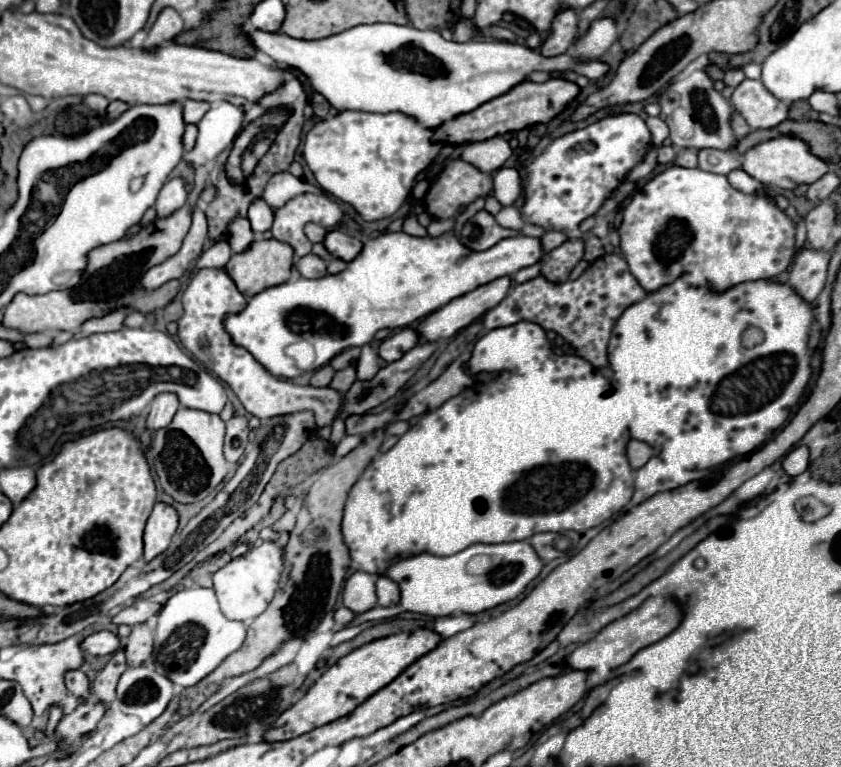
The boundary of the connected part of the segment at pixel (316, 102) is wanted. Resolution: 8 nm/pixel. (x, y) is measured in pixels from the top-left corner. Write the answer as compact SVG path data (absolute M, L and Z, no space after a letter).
M313 95L311 97L311 107L313 107L315 117L319 117L319 119L325 119L329 115L329 109L331 109L329 101L323 95Z

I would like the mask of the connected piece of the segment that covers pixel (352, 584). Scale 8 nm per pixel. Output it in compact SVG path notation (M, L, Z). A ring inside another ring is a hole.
M363 571L353 573L345 581L343 589L343 605L351 609L353 613L365 613L377 605L377 595L375 595L375 577Z

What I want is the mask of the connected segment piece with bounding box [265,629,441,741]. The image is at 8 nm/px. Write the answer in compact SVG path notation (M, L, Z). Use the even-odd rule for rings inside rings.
M417 629L409 633L397 633L383 639L377 639L373 643L367 643L365 647L359 647L357 651L351 651L349 655L341 657L325 675L321 675L319 681L307 691L307 695L297 701L293 707L289 707L281 717L275 721L271 731L267 731L267 741L287 741L293 737L299 737L303 733L313 731L315 727L327 725L339 717L345 717L351 713L357 705L361 705L365 699L369 699L373 693L389 685L401 671L405 671L413 661L435 649L441 641L441 635L431 629Z

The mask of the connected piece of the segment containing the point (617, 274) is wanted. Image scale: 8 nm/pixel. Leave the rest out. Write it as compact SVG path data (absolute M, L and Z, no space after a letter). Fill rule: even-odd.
M601 257L601 263L591 263L587 267L585 279L555 285L543 277L537 277L523 285L515 285L495 309L483 315L481 323L487 331L493 327L509 327L521 319L537 323L545 331L555 331L561 335L577 351L577 355L593 363L593 367L603 369L609 365L607 343L615 321L627 307L639 303L645 295L645 289L629 273L629 267L621 257Z

